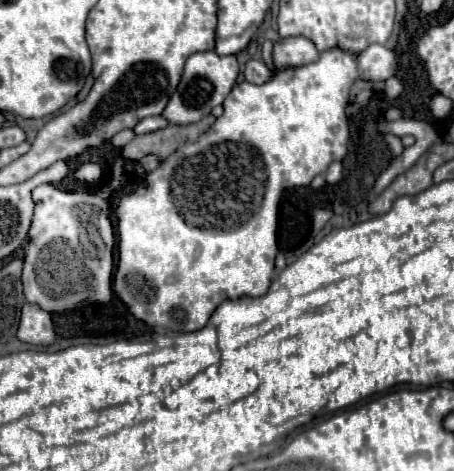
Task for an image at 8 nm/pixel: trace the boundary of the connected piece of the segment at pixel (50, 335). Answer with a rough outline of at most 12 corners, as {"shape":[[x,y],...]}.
{"shape":[[24,303],[18,339],[50,345],[56,339],[50,313]]}

